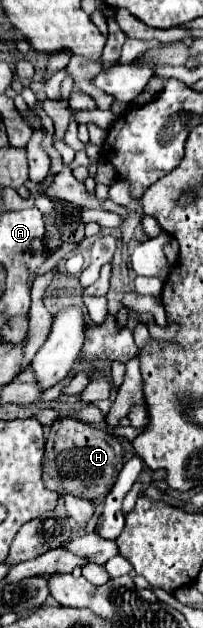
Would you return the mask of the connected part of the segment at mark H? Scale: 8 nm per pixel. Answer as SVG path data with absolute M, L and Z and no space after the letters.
M71 417L57 419L53 423L49 439L47 439L45 455L55 459L57 469L71 469L65 473L65 479L51 477L45 471L45 477L43 477L45 485L49 489L57 491L59 495L73 493L73 495L85 497L89 501L93 501L97 497L105 497L109 493L109 489L113 487L113 483L117 481L117 475L123 467L123 447L121 447L121 441L117 437L107 435L105 431L99 431L99 429L95 429L87 423L75 421Z

